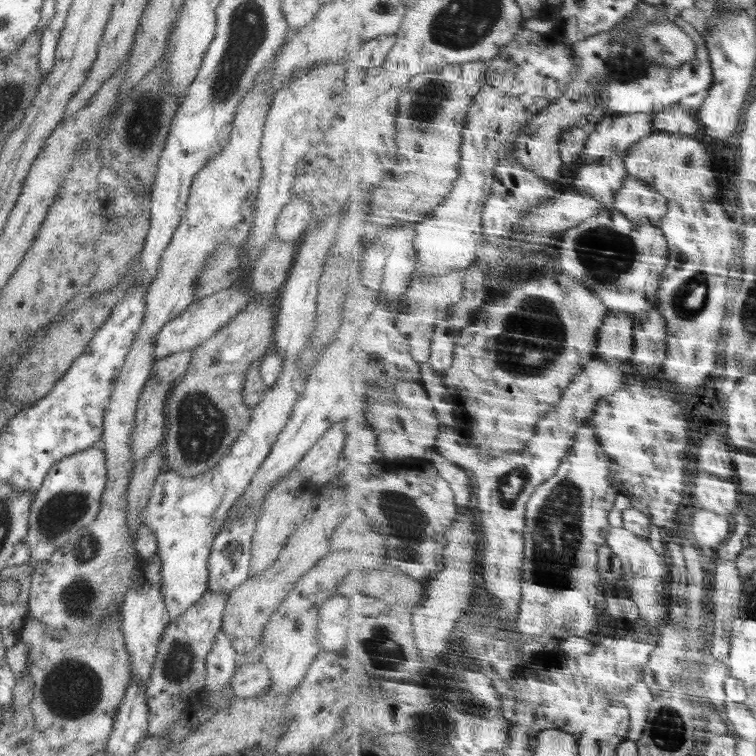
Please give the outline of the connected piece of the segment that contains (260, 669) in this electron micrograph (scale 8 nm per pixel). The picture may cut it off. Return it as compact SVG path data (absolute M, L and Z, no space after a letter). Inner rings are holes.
M262 661L250 666L238 665L231 680L236 695L242 699L264 694L271 686L268 667Z

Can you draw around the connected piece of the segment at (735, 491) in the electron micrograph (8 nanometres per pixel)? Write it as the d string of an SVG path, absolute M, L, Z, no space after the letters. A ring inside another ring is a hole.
M700 474L694 480L696 478L698 478L698 482L694 482L694 486L696 486L696 498L700 500L702 508L714 510L718 514L732 514L734 510L740 508L740 486L734 480L718 478L718 476L712 476L712 474Z

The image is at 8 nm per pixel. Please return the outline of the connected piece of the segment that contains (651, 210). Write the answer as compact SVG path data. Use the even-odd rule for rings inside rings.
M629 175L615 202L616 209L642 225L659 225L669 214L669 205L668 197L634 175Z

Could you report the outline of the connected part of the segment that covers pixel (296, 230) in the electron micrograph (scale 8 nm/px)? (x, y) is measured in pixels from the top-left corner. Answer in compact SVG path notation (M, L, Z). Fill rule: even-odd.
M291 197L292 200L282 208L275 224L274 235L282 241L298 242L308 228L308 224L315 218L312 206L300 198Z

